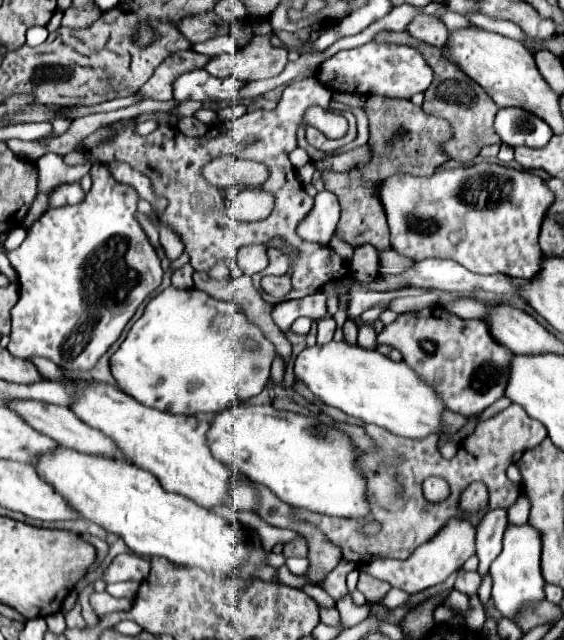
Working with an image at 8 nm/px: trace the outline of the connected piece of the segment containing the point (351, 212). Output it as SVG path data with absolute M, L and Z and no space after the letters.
M368 96L364 112L370 120L370 142L372 160L366 168L352 168L348 172L322 170L322 180L326 190L334 192L340 202L340 222L336 226L336 236L348 242L352 248L362 244L372 244L376 250L390 250L390 232L386 224L384 206L378 196L378 188L384 180L394 174L412 174L412 176L432 176L434 168L442 166L448 156L442 150L444 140L448 140L450 124L442 118L426 114L422 108L414 106L410 100L390 100L380 96Z

